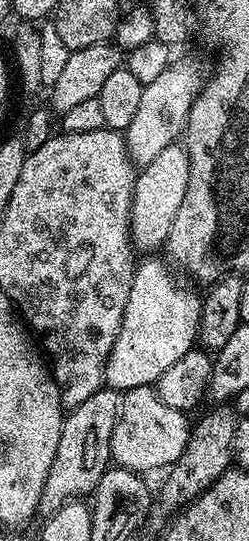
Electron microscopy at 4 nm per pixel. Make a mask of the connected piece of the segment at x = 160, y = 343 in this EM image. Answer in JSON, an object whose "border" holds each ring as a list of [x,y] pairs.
{"border":[[[158,257],[143,258],[146,260],[134,268],[128,303],[124,305],[120,329],[106,359],[104,383],[111,391],[121,393],[157,384],[160,373],[196,347],[202,295],[194,292],[193,286],[185,287],[183,280],[161,258],[154,258]]]}

